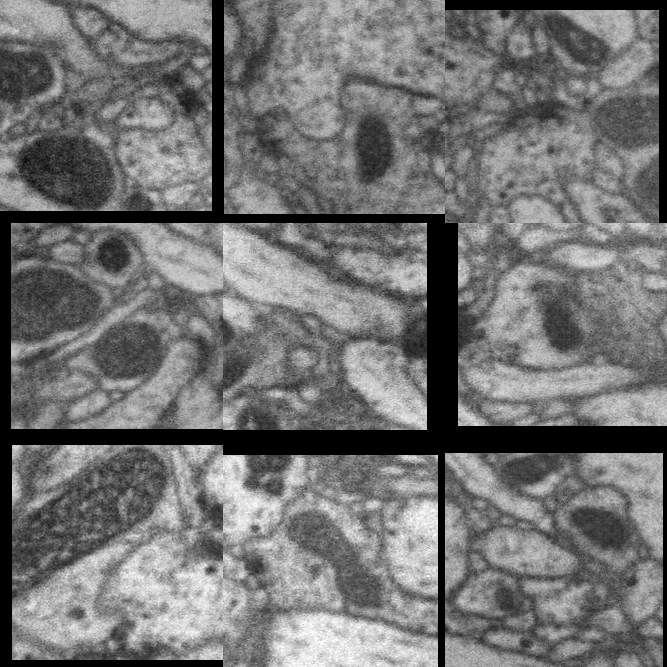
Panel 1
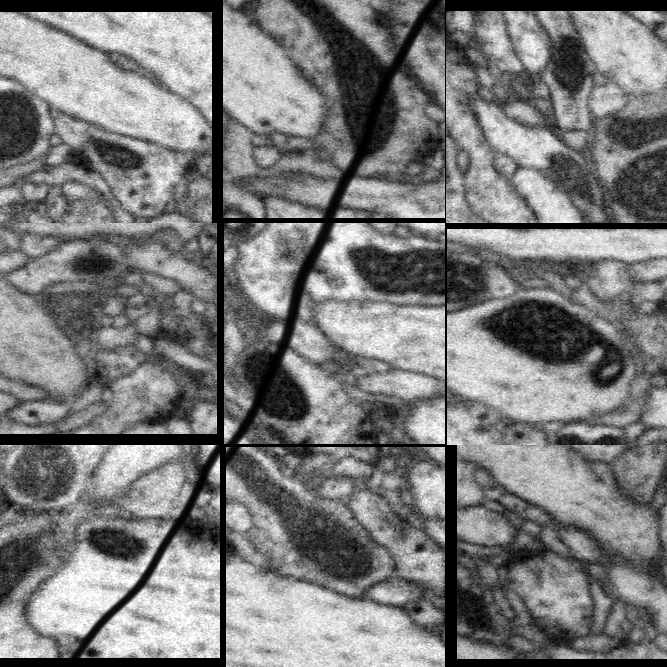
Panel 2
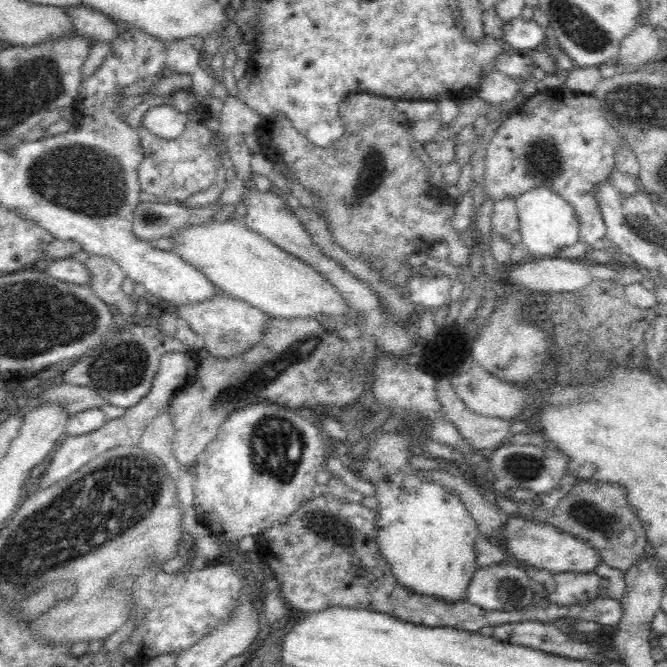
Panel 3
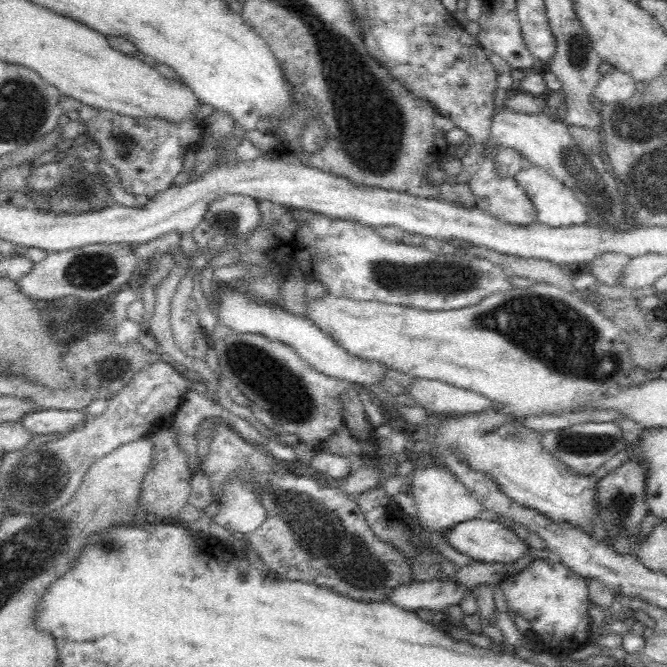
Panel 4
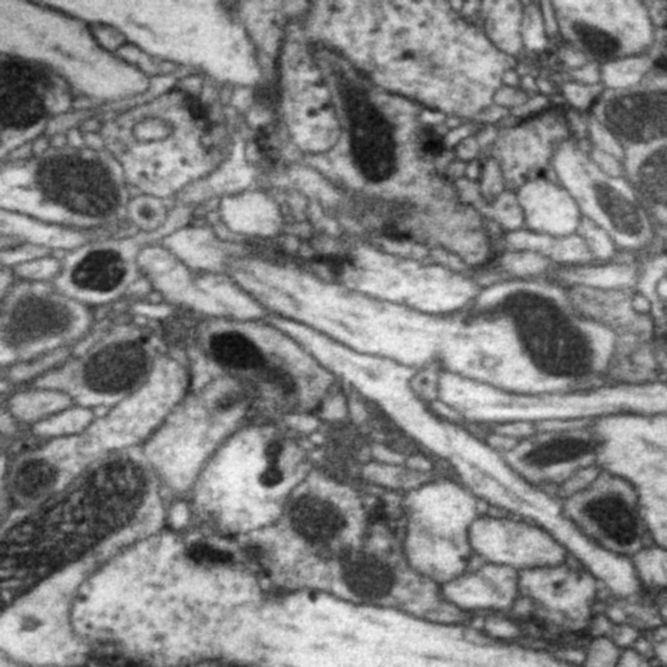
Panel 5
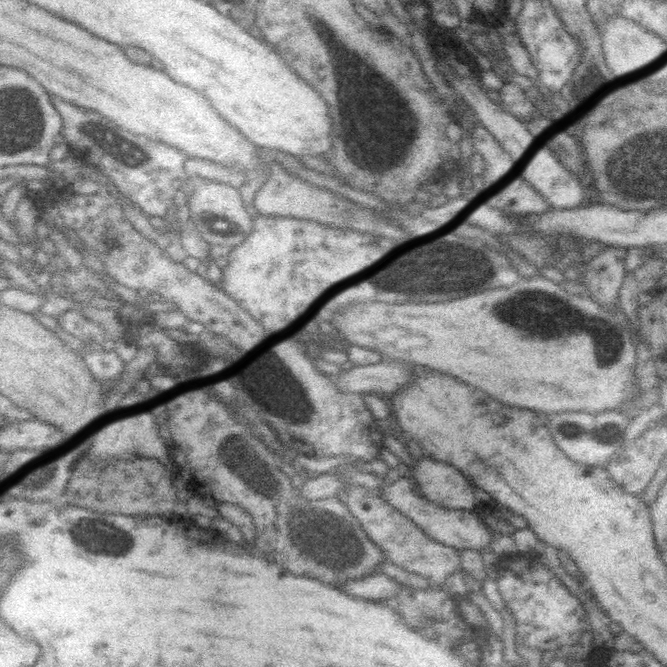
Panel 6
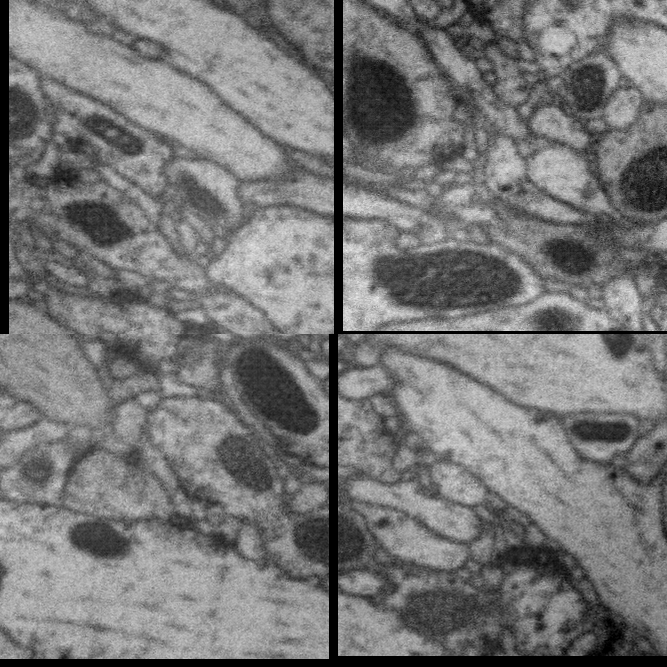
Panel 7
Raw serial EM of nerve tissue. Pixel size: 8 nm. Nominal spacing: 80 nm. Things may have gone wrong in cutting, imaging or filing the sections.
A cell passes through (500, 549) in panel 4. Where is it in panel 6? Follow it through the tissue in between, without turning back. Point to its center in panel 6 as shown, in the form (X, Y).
(460, 529)

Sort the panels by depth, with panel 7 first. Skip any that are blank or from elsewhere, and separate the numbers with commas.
7, 6, 2, 4, 5, 1, 3

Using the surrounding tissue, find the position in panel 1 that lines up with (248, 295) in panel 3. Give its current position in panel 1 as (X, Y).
(230, 280)

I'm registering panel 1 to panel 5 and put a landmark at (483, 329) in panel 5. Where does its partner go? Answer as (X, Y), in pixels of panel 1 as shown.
(496, 310)

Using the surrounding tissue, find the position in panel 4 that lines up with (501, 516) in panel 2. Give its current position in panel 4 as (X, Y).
(495, 528)

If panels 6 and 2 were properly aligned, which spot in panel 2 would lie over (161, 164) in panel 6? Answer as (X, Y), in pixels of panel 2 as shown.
(153, 170)

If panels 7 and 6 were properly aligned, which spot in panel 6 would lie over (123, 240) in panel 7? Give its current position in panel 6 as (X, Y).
(122, 253)

